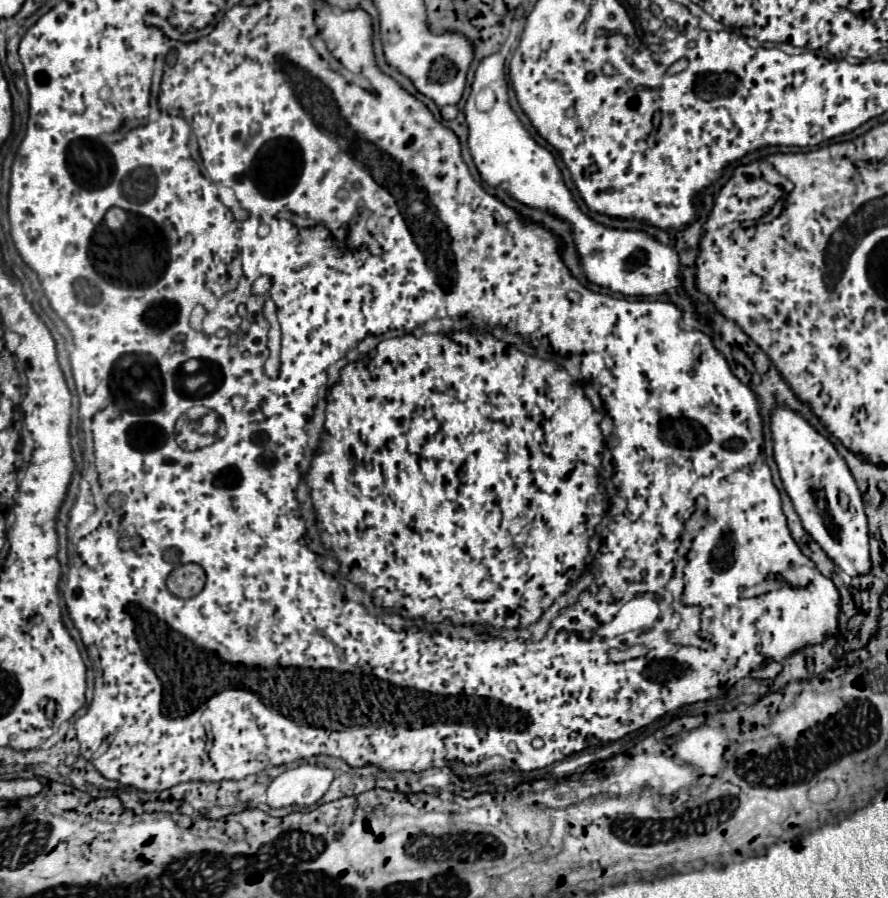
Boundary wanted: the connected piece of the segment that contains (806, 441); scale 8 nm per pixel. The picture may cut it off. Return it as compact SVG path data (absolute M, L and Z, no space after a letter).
M776 408L772 412L772 436L774 436L774 458L780 470L780 478L784 488L802 520L804 530L818 542L818 546L828 554L828 558L848 576L862 576L870 572L870 546L868 546L868 522L864 514L862 494L840 454L828 442L828 438L820 436L802 416L788 408Z

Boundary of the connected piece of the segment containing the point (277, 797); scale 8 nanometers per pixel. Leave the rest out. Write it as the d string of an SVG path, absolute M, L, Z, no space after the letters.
M296 766L282 772L266 790L266 804L270 808L286 806L314 806L326 794L334 772L324 766Z

